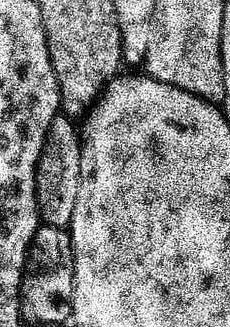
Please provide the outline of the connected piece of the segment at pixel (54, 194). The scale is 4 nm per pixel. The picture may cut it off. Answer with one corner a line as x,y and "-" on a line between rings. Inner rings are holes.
62,113
51,121
47,141
37,166
37,198
41,218
50,227
68,228
73,221
75,205
79,205
83,177
83,135
70,116

